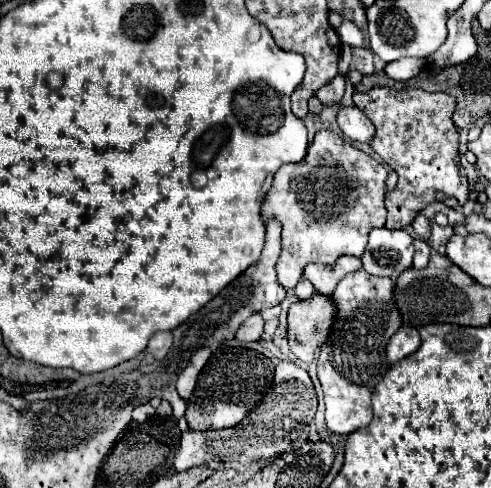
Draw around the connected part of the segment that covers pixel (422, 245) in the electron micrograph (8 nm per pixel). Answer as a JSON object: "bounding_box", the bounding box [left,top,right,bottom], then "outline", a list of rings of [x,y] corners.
{"bounding_box":[412,240,430,270],"outline":[[[414,240],[414,250],[416,250],[416,254],[414,254],[412,268],[416,268],[416,270],[426,268],[426,264],[430,260],[430,248],[428,248],[428,244],[424,240]]]}

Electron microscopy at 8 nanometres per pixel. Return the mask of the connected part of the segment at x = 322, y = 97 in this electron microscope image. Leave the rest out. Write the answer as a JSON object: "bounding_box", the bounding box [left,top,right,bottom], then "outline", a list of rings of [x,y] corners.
{"bounding_box":[314,76,344,104],"outline":[[[336,76],[332,82],[328,82],[324,88],[316,90],[314,96],[322,102],[322,104],[338,104],[340,98],[344,94],[344,76]]]}

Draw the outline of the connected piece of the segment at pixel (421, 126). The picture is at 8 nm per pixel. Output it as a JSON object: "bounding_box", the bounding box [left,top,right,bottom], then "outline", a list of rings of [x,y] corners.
{"bounding_box":[354,88,470,228],"outline":[[[372,88],[370,92],[354,92],[354,104],[372,120],[376,134],[372,136],[372,150],[398,174],[398,184],[392,192],[386,194],[386,228],[406,228],[412,218],[432,202],[444,202],[448,208],[460,208],[468,202],[470,188],[464,168],[458,164],[458,128],[452,122],[452,112],[456,100],[444,92],[426,92],[426,90],[394,90],[394,88]]]}

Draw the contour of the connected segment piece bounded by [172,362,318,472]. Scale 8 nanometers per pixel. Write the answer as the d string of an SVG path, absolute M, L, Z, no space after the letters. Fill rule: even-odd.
M280 362L272 374L272 392L266 394L262 404L248 414L238 426L226 430L208 430L208 432L194 432L186 430L180 438L180 448L174 458L174 472L184 472L194 466L210 464L210 462L228 462L236 460L242 464L260 462L272 458L290 448L304 432L304 428L312 422L316 414L316 392L308 372L302 372L296 364Z

